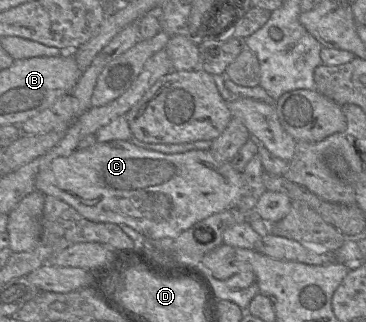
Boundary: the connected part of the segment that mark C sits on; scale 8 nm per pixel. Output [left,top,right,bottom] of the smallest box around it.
[36,140,243,238]

